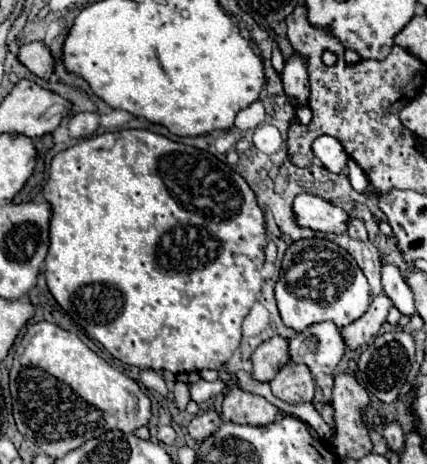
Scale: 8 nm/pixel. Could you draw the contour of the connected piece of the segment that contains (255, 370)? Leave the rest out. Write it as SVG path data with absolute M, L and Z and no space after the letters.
M274 336L254 350L250 376L258 382L270 382L272 376L276 376L276 372L288 364L288 360L288 340Z

